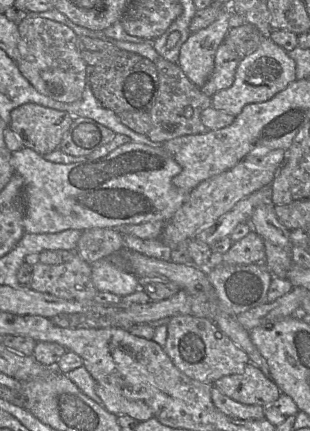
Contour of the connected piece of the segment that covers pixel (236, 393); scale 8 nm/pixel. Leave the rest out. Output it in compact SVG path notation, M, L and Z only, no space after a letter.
M251 362L241 373L221 377L212 385L236 402L247 405L267 407L282 394L276 383Z

